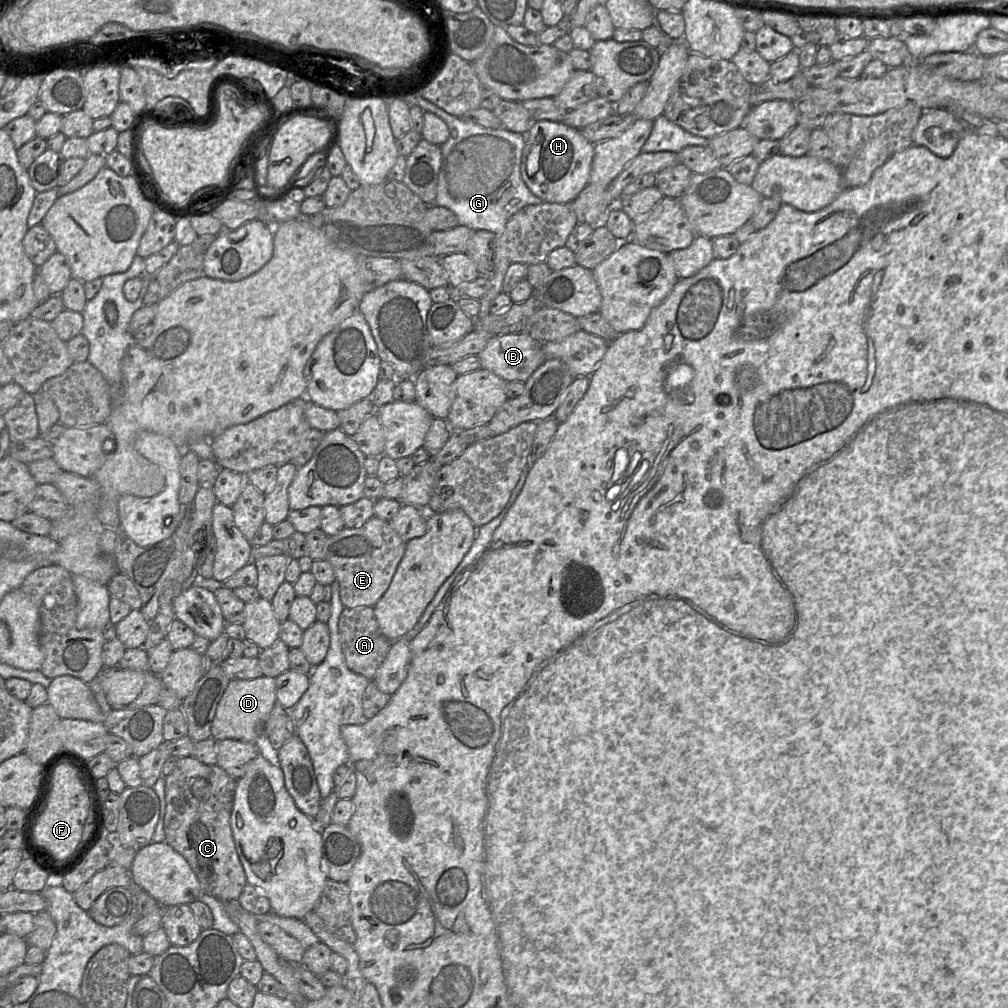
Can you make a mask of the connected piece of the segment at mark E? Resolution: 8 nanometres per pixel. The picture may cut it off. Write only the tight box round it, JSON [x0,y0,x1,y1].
[325,516,406,607]

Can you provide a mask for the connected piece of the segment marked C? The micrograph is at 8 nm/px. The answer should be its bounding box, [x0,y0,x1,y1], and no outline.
[164,756,247,903]

